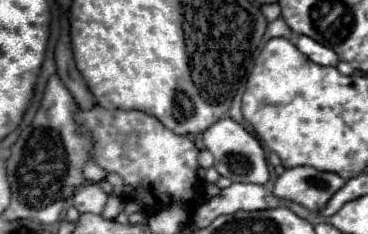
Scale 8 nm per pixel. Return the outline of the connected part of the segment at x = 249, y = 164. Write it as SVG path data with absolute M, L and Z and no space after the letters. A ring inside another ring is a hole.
M221 118L211 128L207 128L203 132L203 146L215 156L215 170L221 176L231 178L233 182L255 182L255 184L265 184L269 180L269 168L259 140L233 118Z

